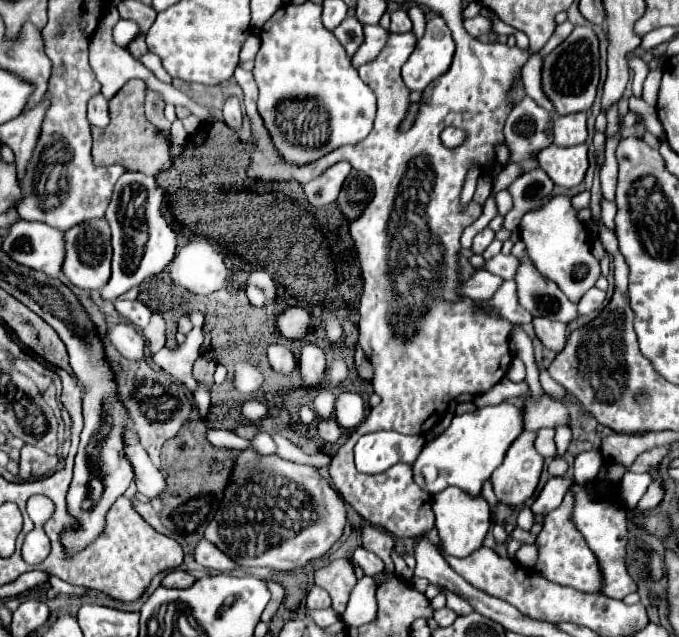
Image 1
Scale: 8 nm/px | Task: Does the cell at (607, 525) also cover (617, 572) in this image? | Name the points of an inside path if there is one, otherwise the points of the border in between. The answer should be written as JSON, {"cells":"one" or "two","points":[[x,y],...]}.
{"cells":"one","points":[[611,550]]}

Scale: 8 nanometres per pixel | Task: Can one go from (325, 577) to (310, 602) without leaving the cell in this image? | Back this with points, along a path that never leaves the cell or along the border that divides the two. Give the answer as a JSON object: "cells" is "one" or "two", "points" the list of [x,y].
{"cells":"two","points":[[312,583],[315,583],[317,586],[320,586],[321,588],[324,588],[330,594],[332,600],[331,607]]}

